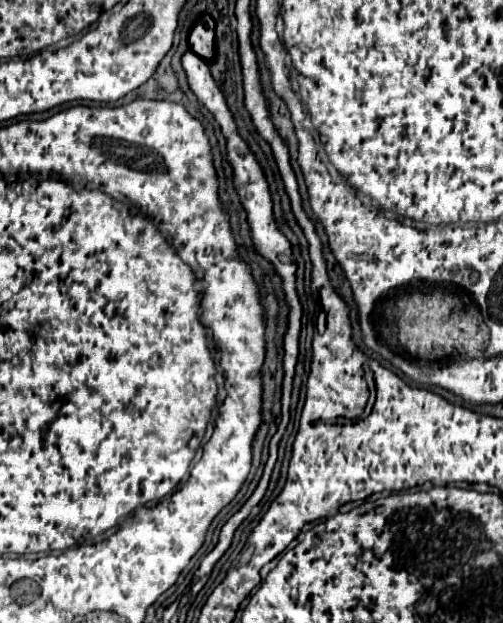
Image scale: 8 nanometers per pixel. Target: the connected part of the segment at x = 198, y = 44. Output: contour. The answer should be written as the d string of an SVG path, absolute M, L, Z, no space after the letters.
M198 23L192 25L192 29L188 33L188 43L190 43L190 47L196 55L200 55L202 59L212 59L212 55L214 55L214 35L208 29L198 27Z

